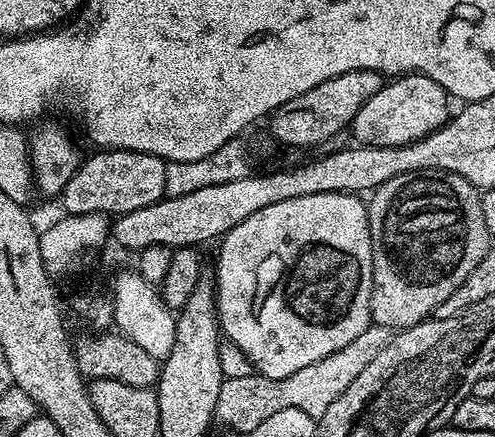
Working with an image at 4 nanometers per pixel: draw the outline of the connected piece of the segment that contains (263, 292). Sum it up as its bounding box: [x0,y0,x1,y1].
[216,194,373,378]

